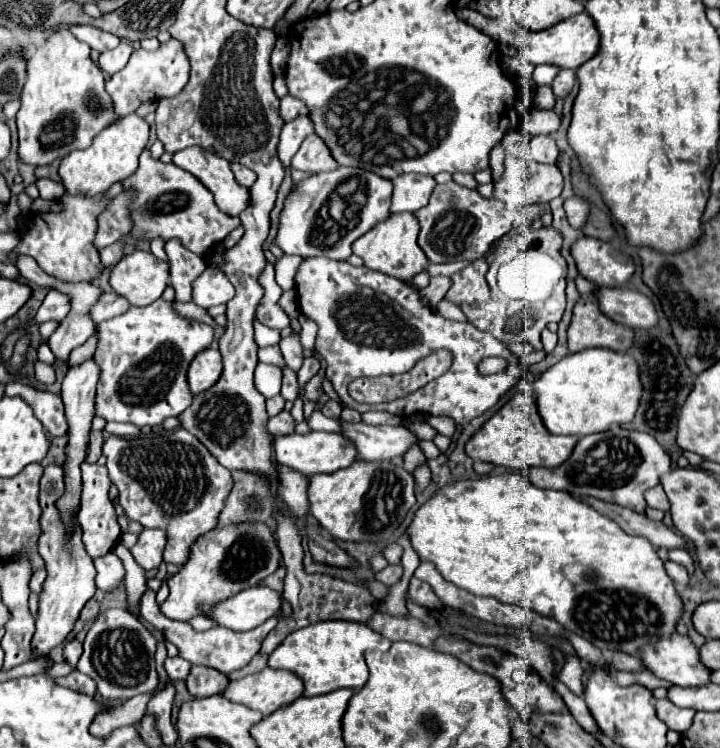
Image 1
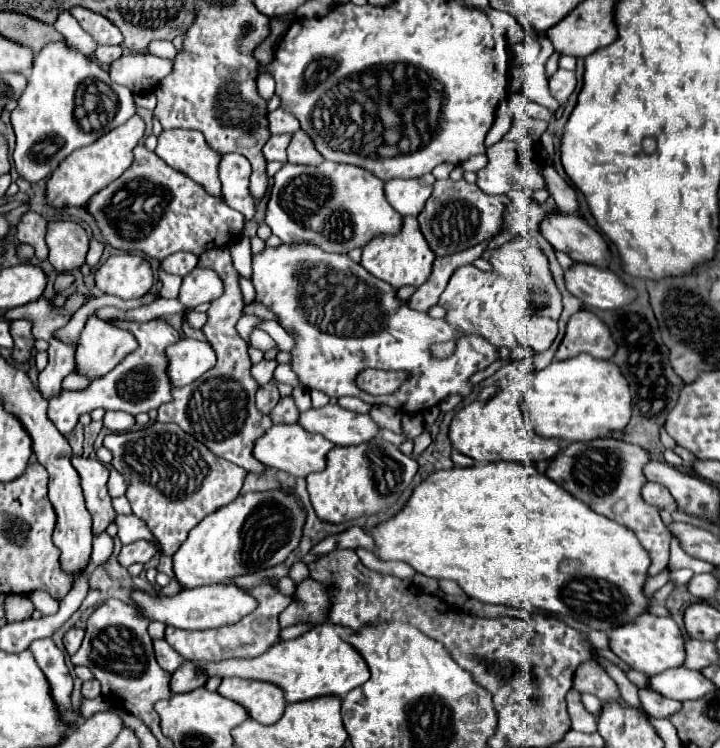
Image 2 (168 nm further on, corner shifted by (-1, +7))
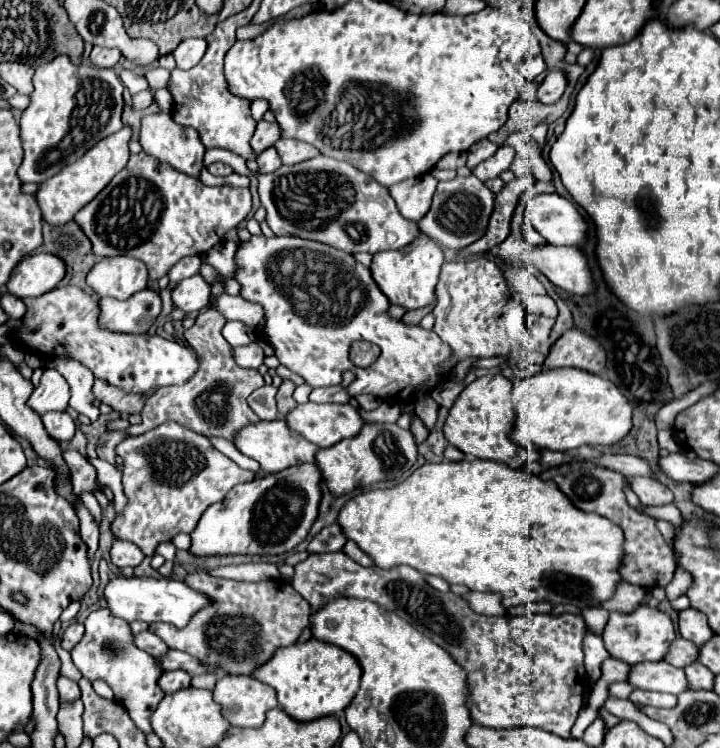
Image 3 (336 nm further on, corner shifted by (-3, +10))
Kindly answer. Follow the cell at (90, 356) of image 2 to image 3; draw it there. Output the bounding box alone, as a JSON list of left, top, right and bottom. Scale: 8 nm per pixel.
[99,290,161,334]

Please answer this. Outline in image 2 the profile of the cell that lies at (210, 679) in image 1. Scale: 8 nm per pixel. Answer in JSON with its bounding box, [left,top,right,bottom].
[171,661,205,693]

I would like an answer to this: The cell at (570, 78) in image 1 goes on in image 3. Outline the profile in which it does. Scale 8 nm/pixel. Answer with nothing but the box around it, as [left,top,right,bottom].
[537,70,567,104]

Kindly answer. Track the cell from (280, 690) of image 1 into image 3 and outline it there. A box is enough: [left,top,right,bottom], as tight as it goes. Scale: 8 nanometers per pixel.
[213,676,277,728]

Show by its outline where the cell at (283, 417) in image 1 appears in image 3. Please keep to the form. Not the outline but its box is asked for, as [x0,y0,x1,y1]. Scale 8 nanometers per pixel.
[277,380,297,416]

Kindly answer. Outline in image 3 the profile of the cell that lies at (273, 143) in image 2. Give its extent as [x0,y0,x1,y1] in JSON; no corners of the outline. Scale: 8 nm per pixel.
[257,146,283,172]

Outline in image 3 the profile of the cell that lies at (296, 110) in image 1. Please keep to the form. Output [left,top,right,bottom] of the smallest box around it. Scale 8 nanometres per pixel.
[251,120,281,152]

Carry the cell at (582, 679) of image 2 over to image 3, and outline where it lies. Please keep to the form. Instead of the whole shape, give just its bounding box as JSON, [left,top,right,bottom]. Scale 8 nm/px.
[609,682,633,700]

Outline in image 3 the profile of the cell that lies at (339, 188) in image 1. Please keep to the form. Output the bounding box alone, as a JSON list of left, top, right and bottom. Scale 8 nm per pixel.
[257,156,419,254]

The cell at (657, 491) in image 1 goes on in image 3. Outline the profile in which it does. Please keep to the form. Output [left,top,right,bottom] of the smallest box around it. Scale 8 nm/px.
[631,476,673,506]

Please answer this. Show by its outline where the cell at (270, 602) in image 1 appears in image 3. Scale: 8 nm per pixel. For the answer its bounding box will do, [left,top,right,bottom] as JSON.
[103,576,215,628]

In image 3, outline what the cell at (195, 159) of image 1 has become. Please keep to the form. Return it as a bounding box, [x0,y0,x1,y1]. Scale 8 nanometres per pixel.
[139,112,205,178]

